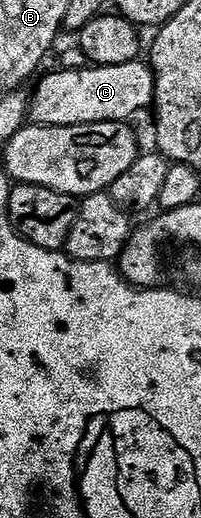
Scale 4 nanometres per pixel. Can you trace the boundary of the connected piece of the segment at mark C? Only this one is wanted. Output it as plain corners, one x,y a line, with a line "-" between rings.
136,59
120,65
91,65
87,69
63,69
38,78
39,86
29,100
29,117
36,125
92,125
106,121
130,122
134,113
150,106
155,99
155,74
150,64

